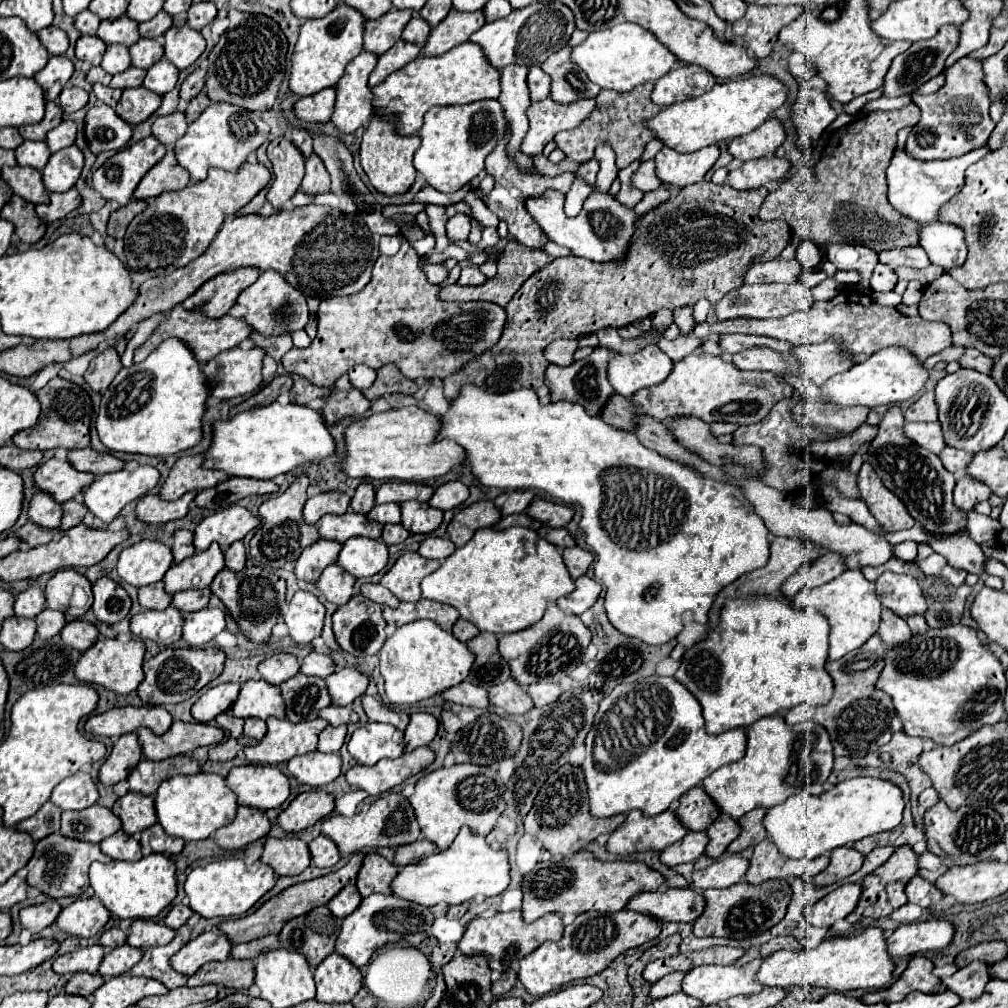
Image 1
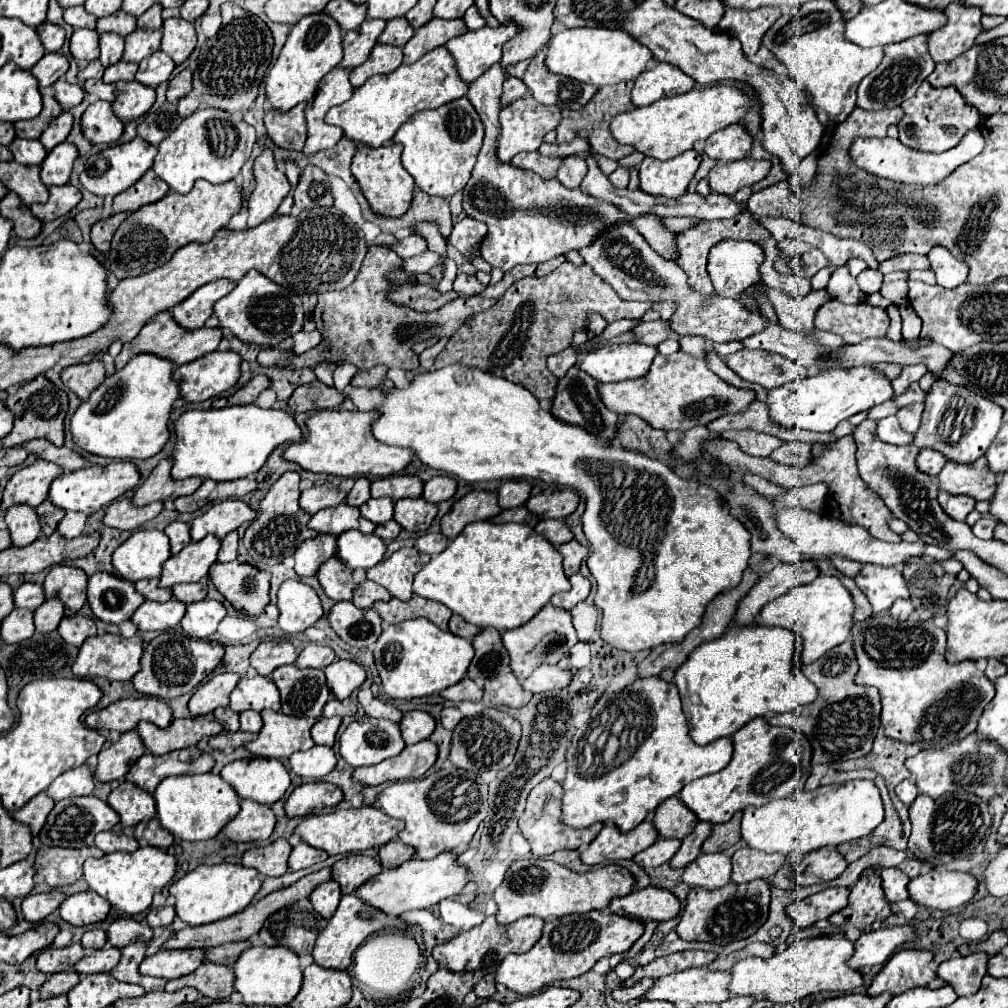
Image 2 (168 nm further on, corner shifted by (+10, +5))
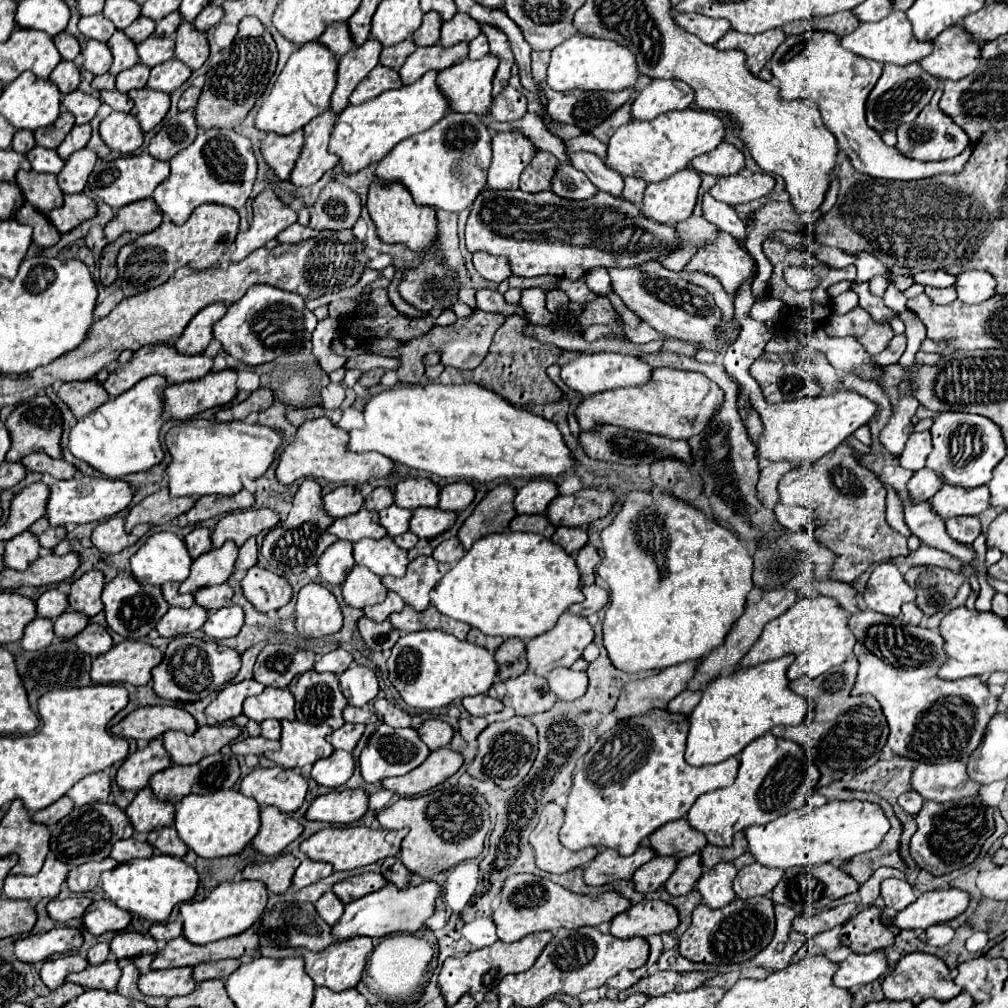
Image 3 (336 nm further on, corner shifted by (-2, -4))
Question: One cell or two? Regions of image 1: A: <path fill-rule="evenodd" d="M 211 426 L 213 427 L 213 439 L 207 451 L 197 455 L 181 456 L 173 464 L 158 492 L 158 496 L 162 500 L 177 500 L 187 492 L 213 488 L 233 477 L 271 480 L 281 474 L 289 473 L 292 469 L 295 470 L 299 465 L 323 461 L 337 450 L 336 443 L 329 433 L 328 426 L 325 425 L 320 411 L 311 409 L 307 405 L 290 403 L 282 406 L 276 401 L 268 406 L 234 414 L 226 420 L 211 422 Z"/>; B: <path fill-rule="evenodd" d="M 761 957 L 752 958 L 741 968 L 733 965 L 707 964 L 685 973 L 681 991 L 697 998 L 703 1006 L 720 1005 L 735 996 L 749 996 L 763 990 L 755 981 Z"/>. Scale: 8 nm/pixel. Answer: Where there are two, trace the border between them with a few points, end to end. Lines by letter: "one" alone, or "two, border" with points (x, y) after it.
A: two, border (204, 453), (201, 462), (203, 467), (224, 471), (230, 477)
B: one

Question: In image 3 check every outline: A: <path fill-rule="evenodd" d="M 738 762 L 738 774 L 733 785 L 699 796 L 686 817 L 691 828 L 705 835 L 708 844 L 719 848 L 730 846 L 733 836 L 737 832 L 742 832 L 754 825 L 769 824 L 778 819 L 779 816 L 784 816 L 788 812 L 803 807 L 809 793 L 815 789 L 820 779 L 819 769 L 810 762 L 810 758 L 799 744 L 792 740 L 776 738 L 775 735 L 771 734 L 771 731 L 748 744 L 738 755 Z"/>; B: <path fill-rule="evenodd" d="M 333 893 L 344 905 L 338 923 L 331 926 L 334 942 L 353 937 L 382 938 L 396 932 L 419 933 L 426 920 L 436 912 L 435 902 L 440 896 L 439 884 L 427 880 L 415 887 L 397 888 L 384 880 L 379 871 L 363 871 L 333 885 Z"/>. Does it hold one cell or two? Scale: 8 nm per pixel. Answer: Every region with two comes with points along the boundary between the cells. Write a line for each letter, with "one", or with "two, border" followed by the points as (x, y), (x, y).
A: one
B: two, border (387, 884), (365, 895), (344, 905)

